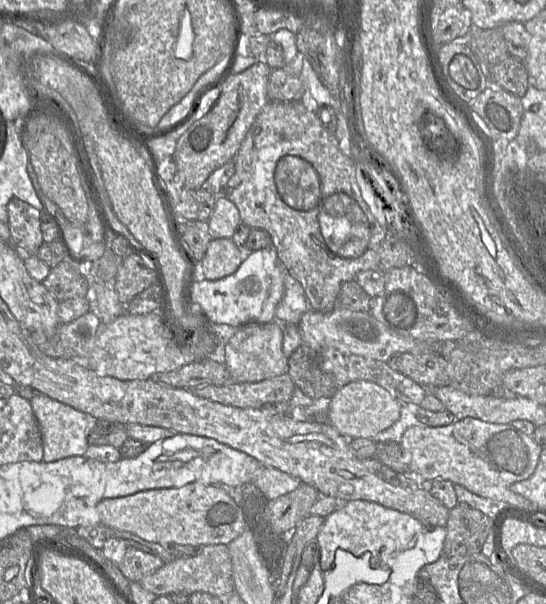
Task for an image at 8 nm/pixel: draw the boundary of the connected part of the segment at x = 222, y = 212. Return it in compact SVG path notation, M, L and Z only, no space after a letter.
M217 195L215 207L208 219L211 238L231 238L241 223L237 207L223 195Z

